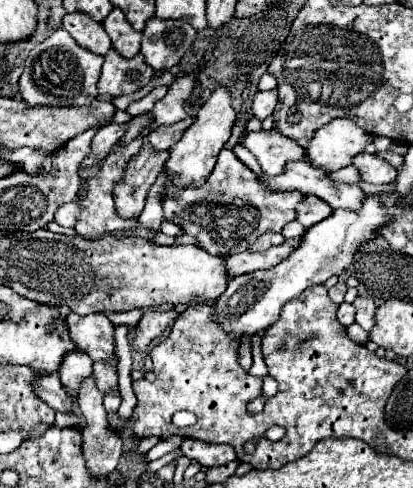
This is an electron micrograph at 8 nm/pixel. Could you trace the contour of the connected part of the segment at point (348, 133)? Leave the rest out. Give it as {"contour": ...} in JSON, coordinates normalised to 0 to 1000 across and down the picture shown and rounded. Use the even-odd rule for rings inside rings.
{"contour":[[[804,246],[760,270],[751,295],[741,299],[736,328],[785,352],[804,352],[847,340],[852,324],[881,311],[896,291],[901,279],[867,262],[852,246]]]}

